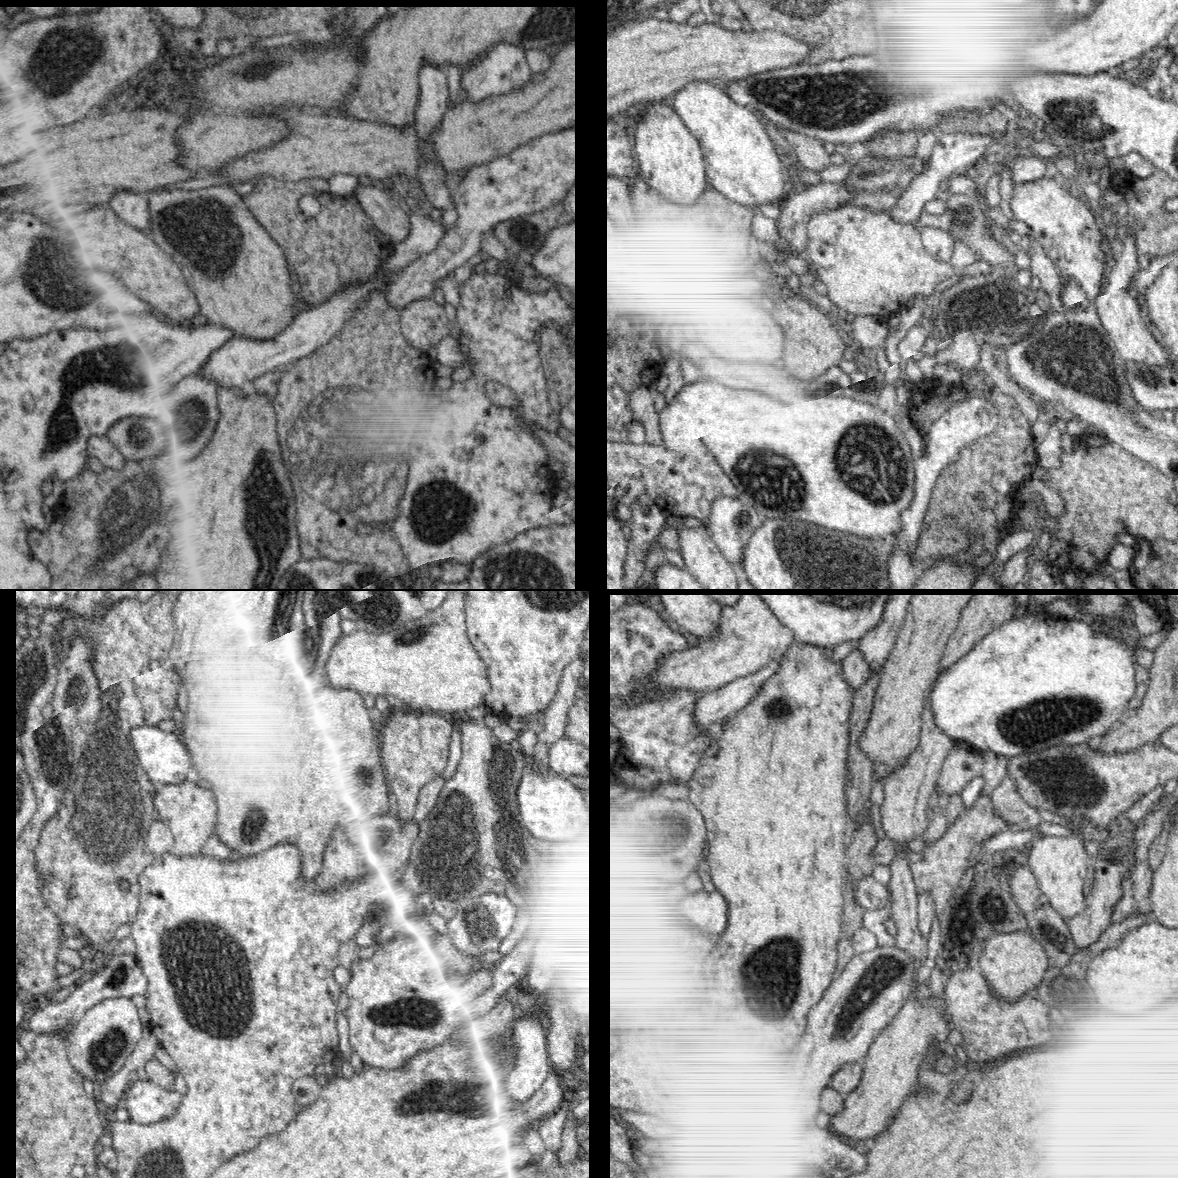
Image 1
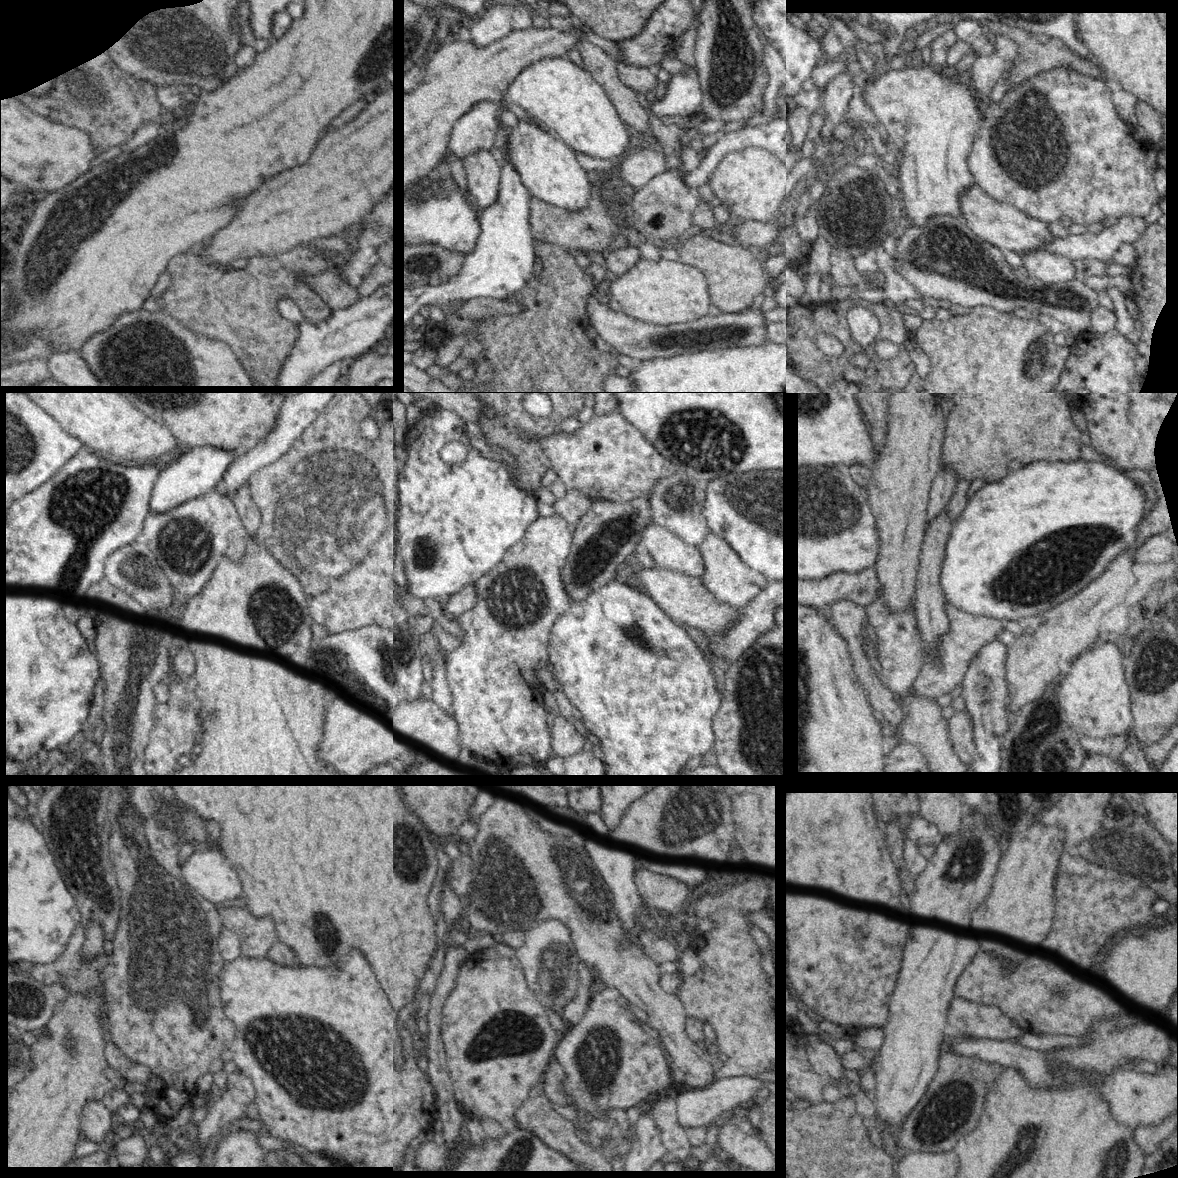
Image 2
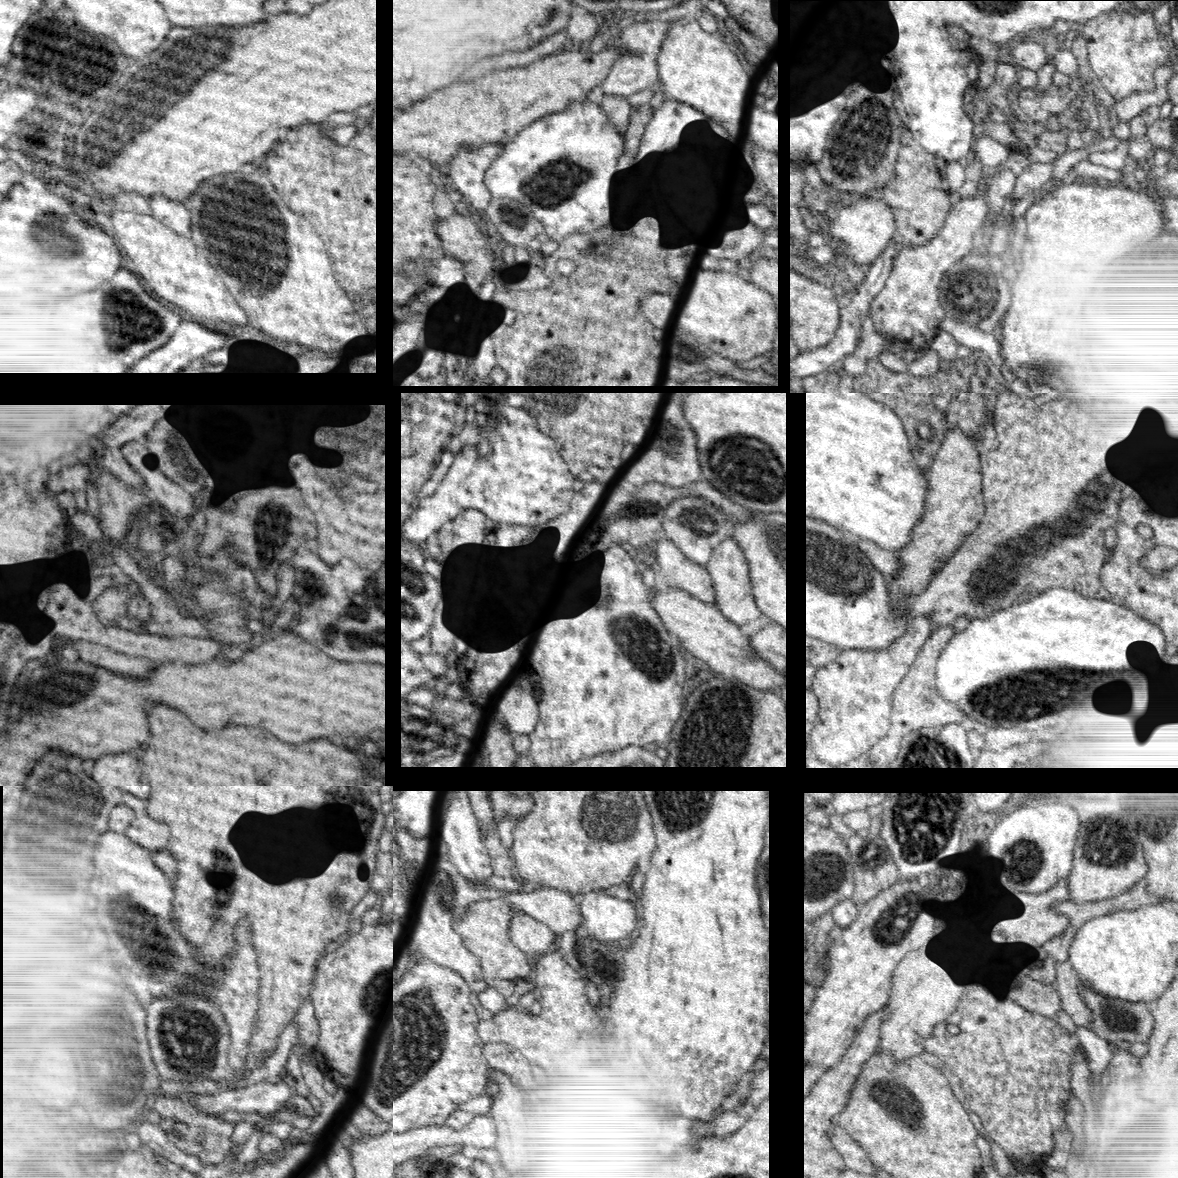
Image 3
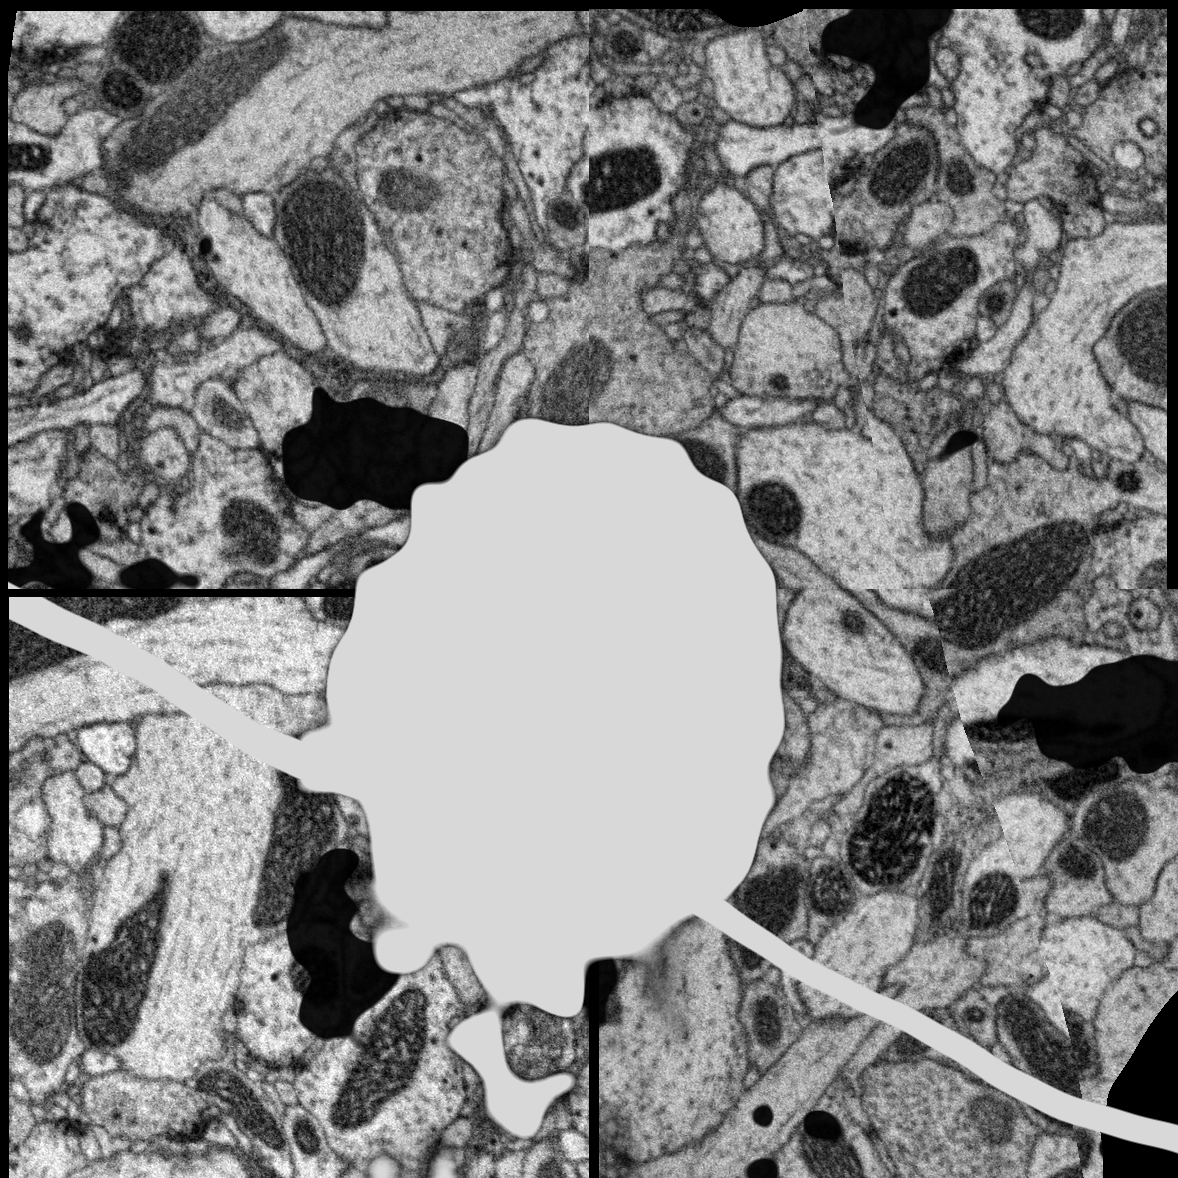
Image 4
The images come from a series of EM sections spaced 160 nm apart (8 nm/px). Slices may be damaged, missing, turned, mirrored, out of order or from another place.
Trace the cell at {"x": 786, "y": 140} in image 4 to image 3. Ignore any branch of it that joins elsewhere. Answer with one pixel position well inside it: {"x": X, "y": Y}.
{"x": 676, "y": 123}

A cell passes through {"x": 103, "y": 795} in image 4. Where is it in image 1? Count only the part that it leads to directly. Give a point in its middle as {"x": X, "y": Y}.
{"x": 188, "y": 811}

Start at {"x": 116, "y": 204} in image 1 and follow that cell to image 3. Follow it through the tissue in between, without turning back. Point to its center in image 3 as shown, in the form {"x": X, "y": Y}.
{"x": 175, "y": 215}

